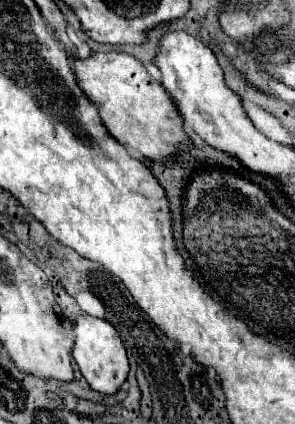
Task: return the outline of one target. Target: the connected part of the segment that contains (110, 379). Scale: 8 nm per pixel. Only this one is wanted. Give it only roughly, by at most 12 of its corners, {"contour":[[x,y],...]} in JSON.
{"contour":[[76,319],[72,351],[88,385],[120,391],[130,361],[116,329]]}

